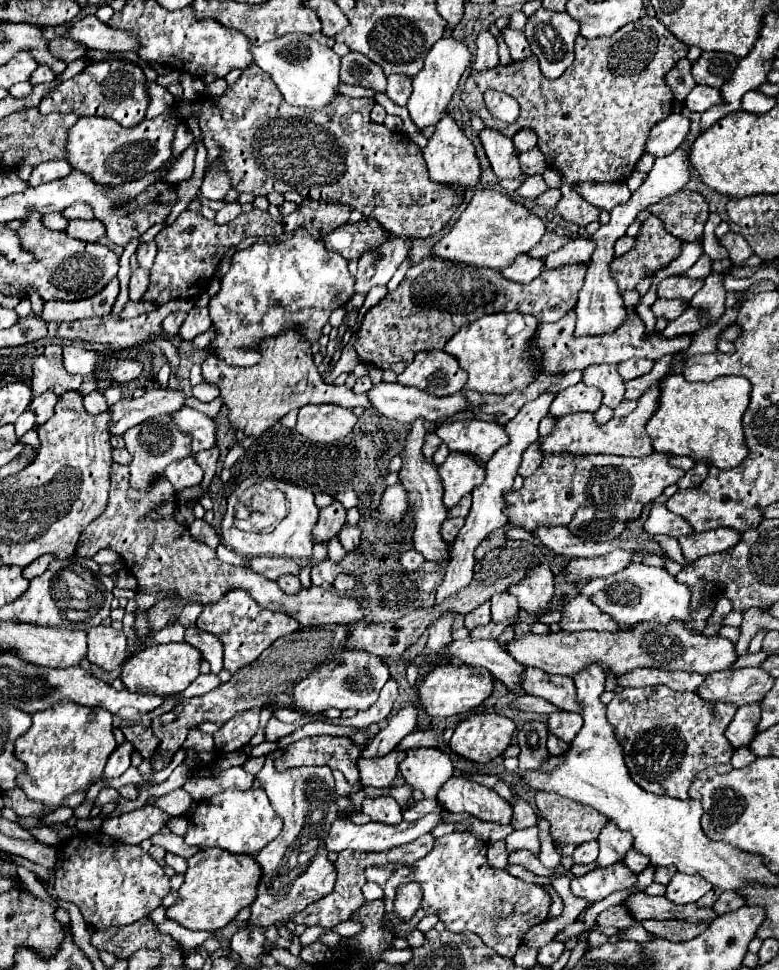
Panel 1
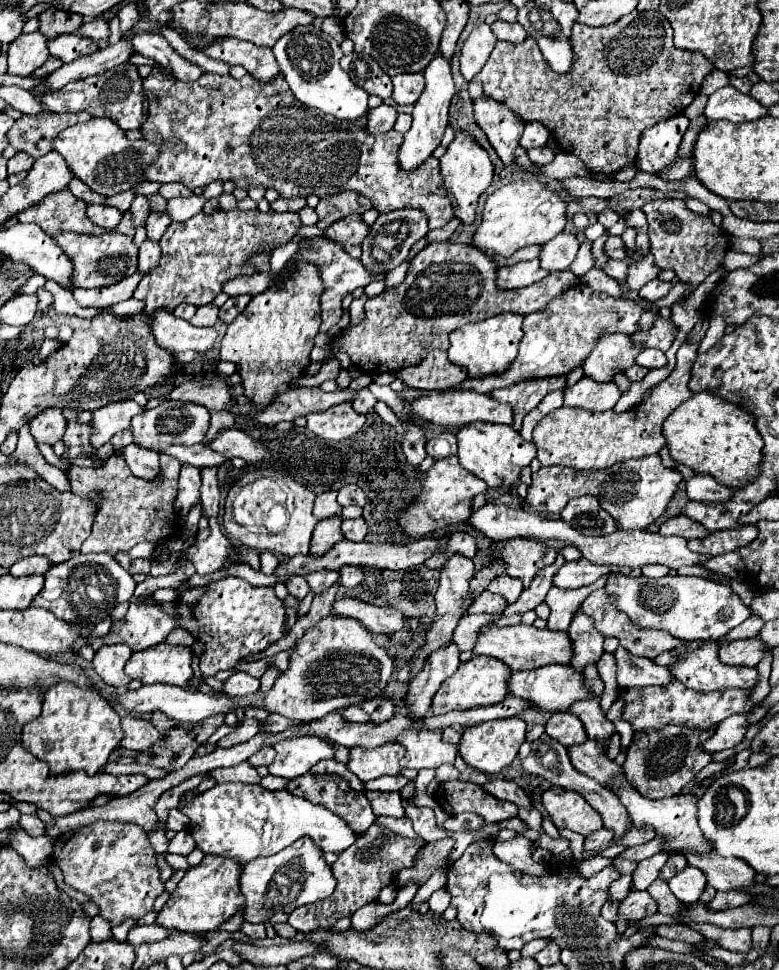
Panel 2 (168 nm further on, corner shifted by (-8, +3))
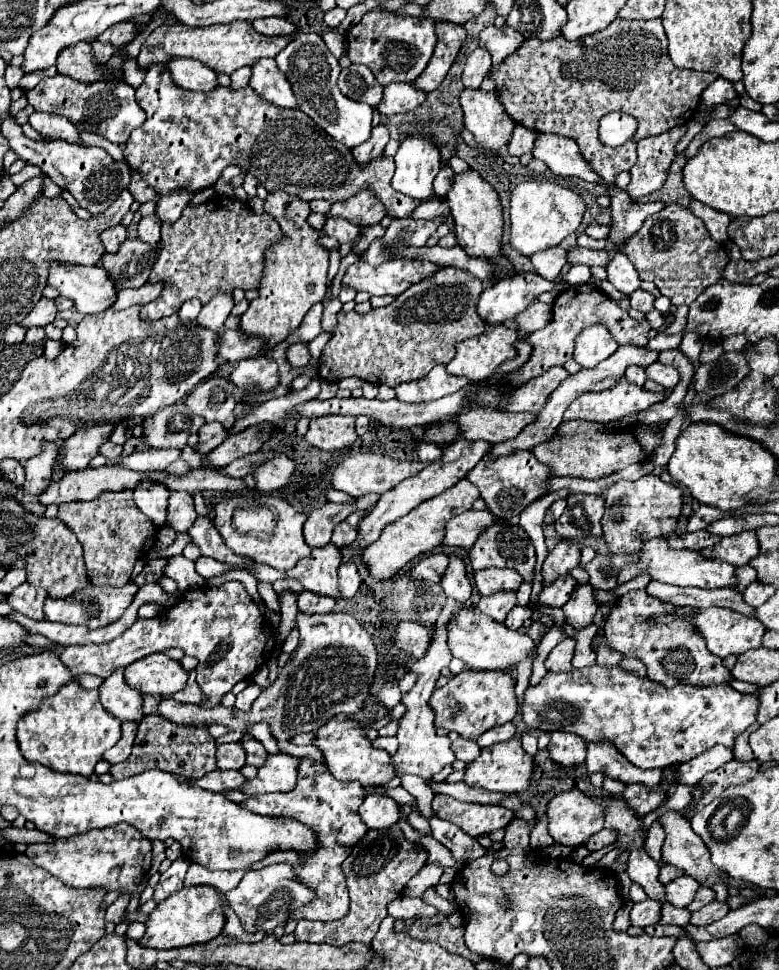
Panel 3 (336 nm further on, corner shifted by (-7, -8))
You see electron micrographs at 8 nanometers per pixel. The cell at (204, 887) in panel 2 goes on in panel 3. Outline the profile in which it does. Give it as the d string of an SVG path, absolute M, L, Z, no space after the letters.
M189 886L171 894L149 914L147 932L139 940L139 944L157 950L203 944L219 936L223 926L225 926L225 904L221 892L215 890L213 886Z

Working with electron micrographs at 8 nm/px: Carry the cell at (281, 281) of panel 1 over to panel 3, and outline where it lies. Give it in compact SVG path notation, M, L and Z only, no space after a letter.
M411 258L391 260L377 268L369 266L365 260L359 260L357 264L345 270L341 282L345 288L353 288L357 292L369 292L373 296L383 296L383 294L399 296L411 284L431 276L437 268L441 266Z

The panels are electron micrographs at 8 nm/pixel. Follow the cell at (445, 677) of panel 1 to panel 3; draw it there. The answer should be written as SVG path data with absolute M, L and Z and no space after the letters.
M463 670L451 678L445 686L437 688L429 700L429 706L435 712L435 726L455 730L463 738L477 738L485 730L511 722L517 714L515 698L515 678L509 672L473 672Z

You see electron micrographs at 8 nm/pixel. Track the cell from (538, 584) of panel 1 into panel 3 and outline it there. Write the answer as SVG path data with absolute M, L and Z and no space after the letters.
M497 522L491 528L479 536L475 546L469 550L469 560L473 570L483 570L483 568L513 568L523 576L523 582L533 582L535 580L535 548L529 542L529 536L521 526L515 522Z

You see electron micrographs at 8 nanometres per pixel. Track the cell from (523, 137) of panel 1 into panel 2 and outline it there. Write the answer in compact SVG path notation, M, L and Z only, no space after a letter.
M526 123L524 127L524 135L520 137L520 145L524 149L532 149L538 145L546 145L550 133L542 123Z

